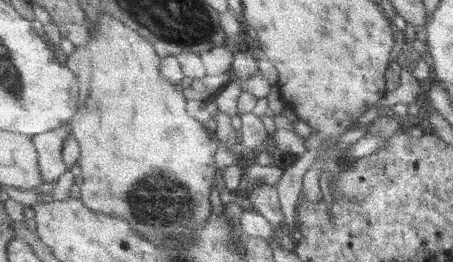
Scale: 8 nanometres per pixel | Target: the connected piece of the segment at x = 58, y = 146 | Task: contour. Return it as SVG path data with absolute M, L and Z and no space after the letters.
M71 124L63 125L57 130L34 136L40 154L42 178L45 183L58 182L69 167L64 159L65 143L74 134Z

